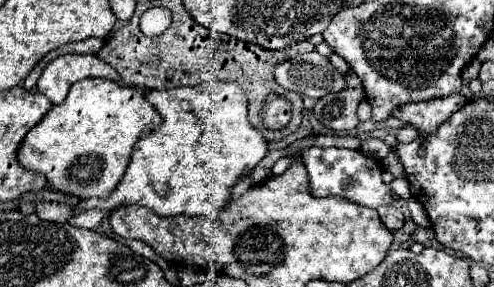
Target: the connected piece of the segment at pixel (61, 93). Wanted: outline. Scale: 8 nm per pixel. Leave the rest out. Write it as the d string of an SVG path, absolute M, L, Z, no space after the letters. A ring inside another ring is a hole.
M69 53L69 55L61 55L47 63L47 67L43 69L43 73L37 81L37 87L55 105L55 103L65 101L73 81L87 79L87 77L111 79L111 81L123 85L119 73L111 65L101 61L97 55Z

